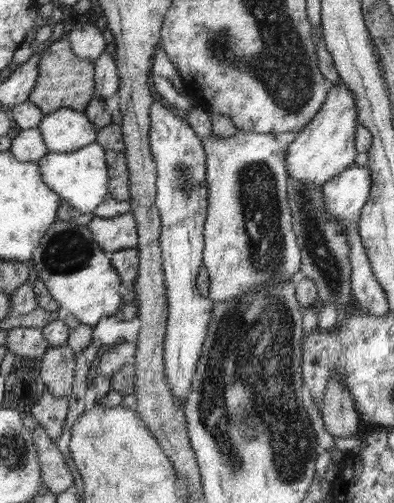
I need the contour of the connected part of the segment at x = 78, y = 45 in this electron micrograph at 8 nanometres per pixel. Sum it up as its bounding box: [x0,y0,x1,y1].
[67,23,105,61]

